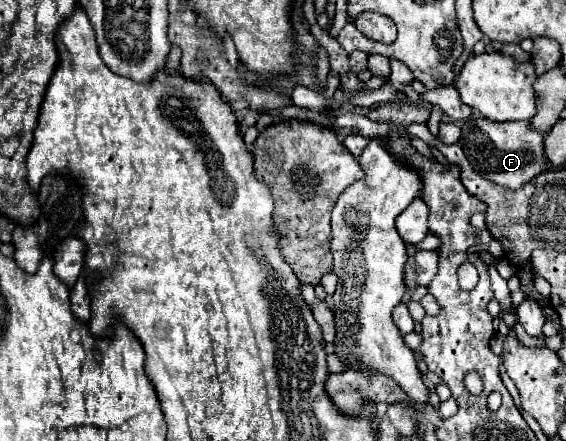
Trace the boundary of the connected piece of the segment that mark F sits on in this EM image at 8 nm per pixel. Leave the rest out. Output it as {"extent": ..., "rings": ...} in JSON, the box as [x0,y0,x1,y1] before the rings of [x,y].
{"extent":[461,116,547,188],"rings":[[[471,116],[463,124],[461,132],[461,146],[475,168],[483,178],[505,186],[505,188],[519,188],[527,184],[533,176],[547,170],[547,158],[543,154],[543,134],[529,128],[529,122],[493,122],[483,116]]]}

